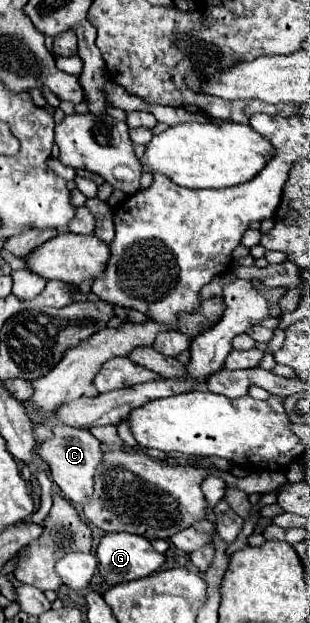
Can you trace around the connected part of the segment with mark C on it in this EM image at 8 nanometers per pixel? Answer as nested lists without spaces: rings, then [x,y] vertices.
[[[58,426],[58,430],[54,430],[54,438],[48,438],[46,442],[42,442],[42,446],[38,446],[36,454],[48,464],[52,480],[60,486],[62,494],[66,498],[70,498],[72,502],[84,504],[86,498],[92,494],[96,464],[102,460],[100,442],[90,434],[90,430]]]

